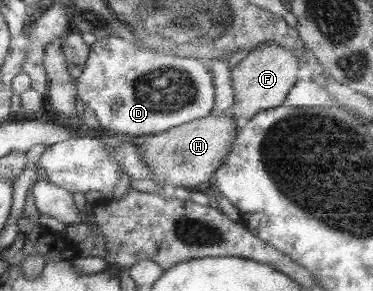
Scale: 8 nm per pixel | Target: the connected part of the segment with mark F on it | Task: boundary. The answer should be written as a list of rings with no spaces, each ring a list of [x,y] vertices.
[[[268,41],[235,59],[233,69],[229,71],[229,78],[235,98],[230,111],[236,126],[242,126],[259,111],[266,111],[283,104],[287,91],[293,87],[297,79],[297,71],[301,65],[301,61],[298,61],[291,51]]]

